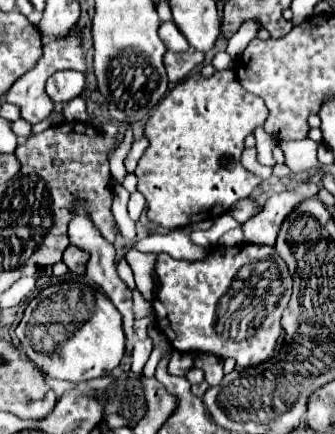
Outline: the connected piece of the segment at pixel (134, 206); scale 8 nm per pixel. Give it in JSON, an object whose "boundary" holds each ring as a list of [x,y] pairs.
{"boundary":[[[139,193],[131,195],[131,199],[129,199],[129,217],[133,221],[139,221],[139,217],[141,217],[143,211],[145,211],[145,197],[139,195]]]}

